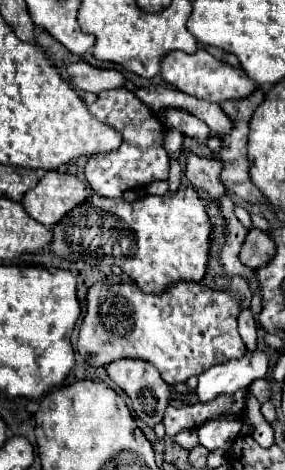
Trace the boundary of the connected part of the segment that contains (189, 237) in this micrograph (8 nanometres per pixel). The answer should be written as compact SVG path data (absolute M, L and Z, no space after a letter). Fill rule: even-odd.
M181 185L177 193L165 193L165 195L147 195L141 191L135 191L139 199L135 203L119 199L107 199L101 195L93 195L87 203L75 207L75 211L67 213L53 229L53 243L49 247L51 253L71 259L71 261L85 261L89 265L119 265L137 285L143 293L159 295L167 287L187 281L187 283L199 283L207 271L209 261L209 245L211 245L211 229L213 223L209 221L209 215L205 211L203 201L199 199L197 191L191 185ZM123 243L127 243L127 251L123 251Z

